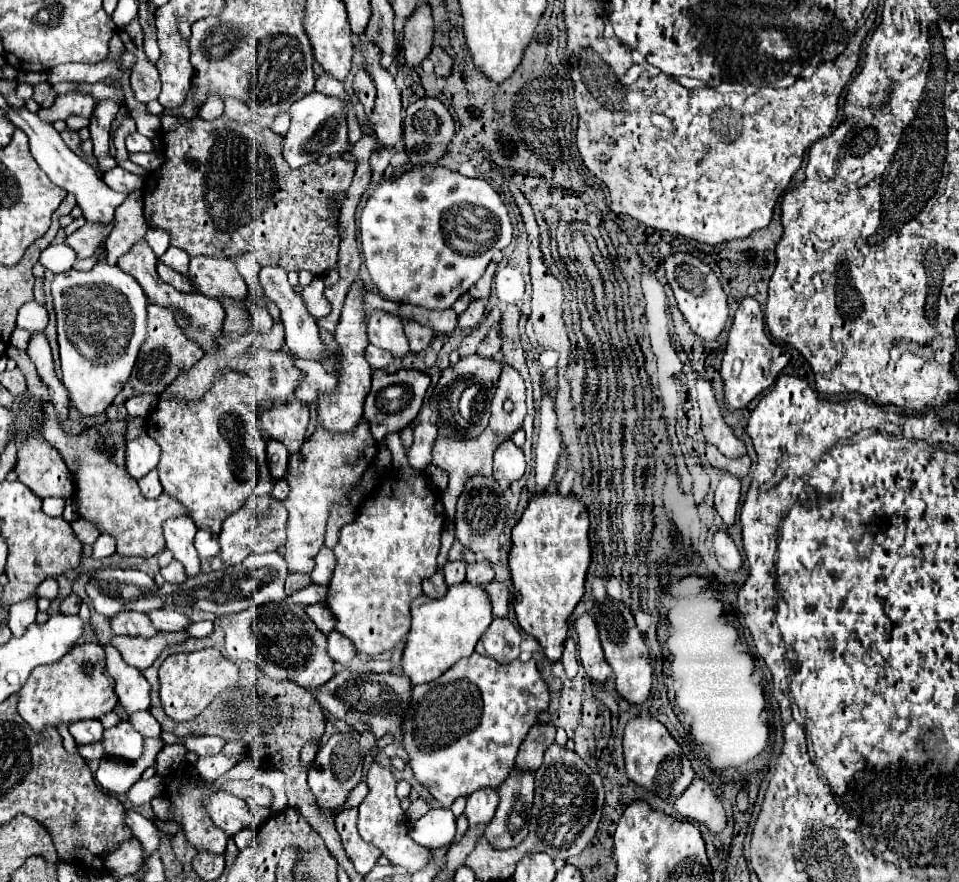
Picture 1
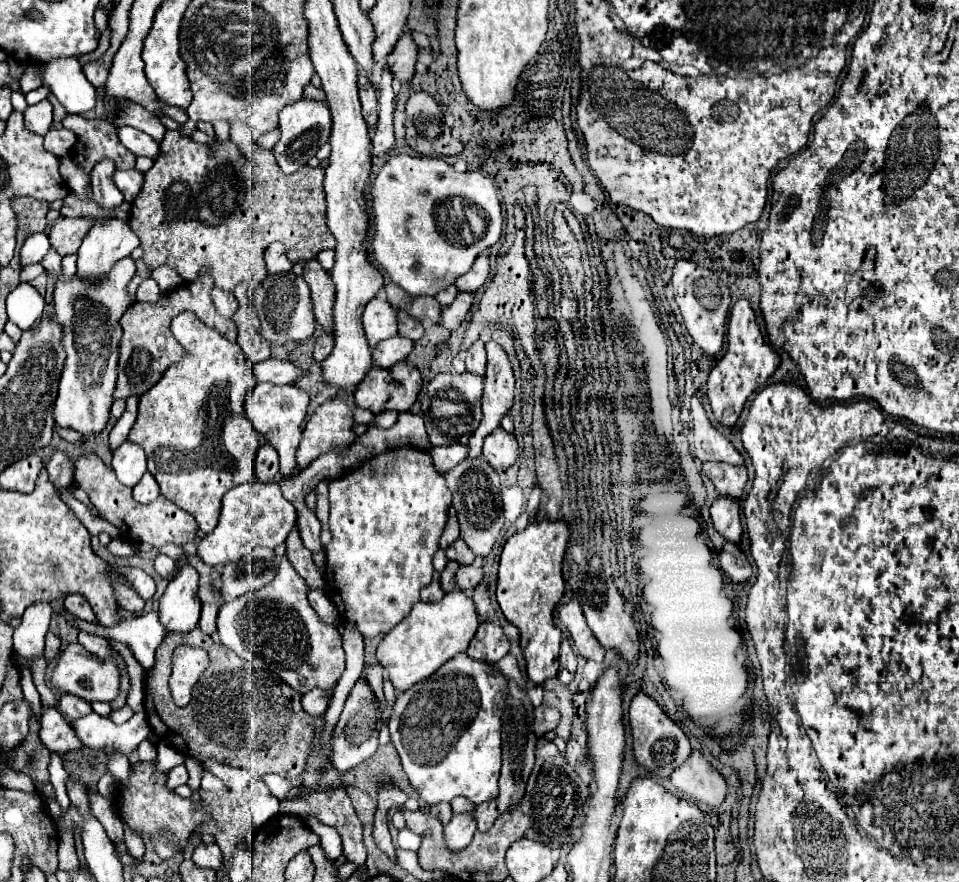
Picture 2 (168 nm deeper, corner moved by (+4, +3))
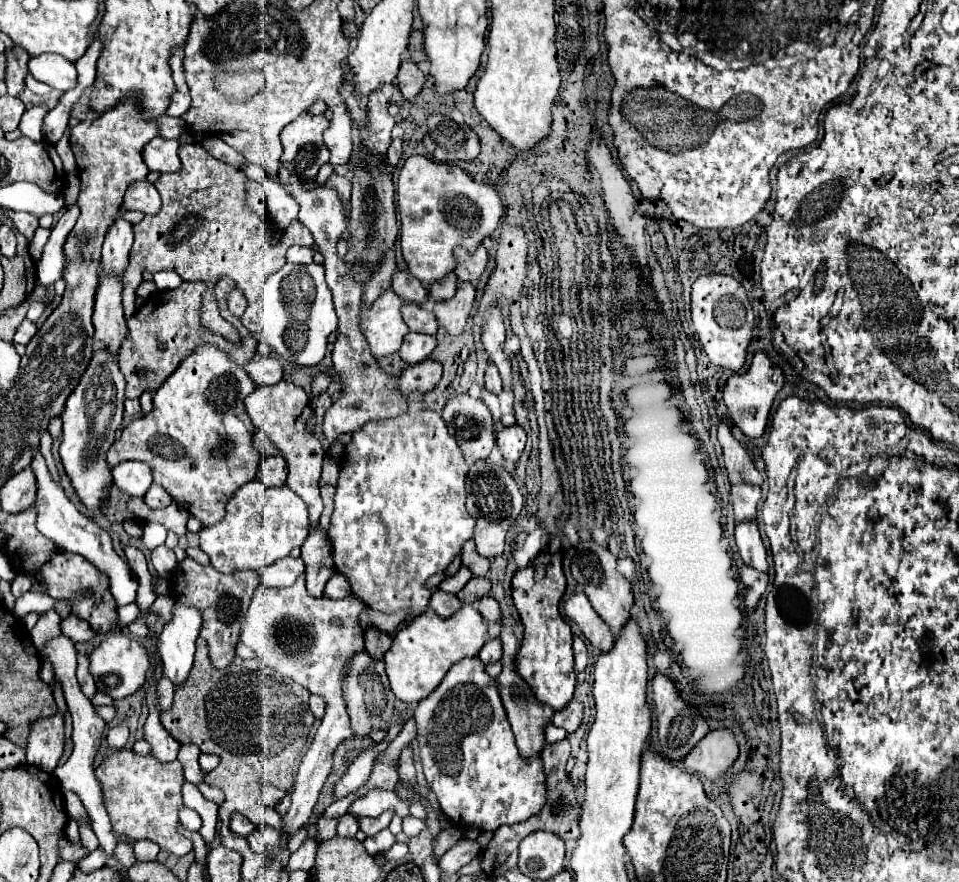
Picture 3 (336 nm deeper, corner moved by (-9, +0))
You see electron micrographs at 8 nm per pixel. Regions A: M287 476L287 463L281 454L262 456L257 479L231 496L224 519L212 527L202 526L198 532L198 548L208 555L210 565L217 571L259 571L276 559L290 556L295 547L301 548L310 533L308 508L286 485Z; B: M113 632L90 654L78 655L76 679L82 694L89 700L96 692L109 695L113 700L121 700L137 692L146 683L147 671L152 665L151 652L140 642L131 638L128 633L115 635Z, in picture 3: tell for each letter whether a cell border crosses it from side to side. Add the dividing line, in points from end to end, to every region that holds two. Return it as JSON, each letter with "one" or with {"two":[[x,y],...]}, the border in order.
{"A":{"two":[[257,480],[265,486],[285,484]]},"B":{"two":[[88,656],[88,671],[98,691]]}}

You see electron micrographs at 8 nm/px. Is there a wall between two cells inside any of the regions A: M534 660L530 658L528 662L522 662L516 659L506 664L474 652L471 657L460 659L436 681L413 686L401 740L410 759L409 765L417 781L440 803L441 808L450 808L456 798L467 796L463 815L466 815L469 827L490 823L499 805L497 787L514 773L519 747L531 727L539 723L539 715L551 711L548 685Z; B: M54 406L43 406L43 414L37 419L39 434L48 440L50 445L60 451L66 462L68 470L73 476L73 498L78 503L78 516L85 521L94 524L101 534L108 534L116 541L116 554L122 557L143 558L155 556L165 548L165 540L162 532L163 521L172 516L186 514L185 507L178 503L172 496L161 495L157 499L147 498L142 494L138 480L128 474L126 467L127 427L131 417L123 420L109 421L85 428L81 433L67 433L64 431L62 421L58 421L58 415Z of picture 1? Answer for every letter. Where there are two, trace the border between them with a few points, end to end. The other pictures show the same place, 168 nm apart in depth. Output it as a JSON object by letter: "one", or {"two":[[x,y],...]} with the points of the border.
{"A":{"two":[[496,788],[484,786],[481,789],[474,790],[467,796]]},"B":"one"}

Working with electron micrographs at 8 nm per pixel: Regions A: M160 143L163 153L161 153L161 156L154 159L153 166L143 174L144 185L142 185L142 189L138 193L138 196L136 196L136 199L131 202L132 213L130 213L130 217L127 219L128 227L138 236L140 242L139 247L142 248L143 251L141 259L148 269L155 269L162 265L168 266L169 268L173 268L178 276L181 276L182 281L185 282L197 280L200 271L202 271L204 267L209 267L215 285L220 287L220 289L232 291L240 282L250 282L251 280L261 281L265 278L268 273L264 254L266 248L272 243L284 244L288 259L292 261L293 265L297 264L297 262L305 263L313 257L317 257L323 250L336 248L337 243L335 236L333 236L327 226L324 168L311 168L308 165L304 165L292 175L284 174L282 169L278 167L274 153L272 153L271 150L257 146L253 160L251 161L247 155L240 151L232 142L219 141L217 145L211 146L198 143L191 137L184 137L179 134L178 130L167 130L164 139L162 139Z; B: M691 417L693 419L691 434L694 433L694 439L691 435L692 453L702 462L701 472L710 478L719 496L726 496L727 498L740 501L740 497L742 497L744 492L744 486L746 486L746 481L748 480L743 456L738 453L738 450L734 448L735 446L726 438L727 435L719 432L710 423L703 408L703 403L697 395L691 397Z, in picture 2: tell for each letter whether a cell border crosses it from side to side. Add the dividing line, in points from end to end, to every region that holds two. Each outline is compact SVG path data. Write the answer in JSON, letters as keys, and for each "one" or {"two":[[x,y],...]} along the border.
{"A":"one","B":{"two":[[702,463],[710,460],[744,466]]}}

